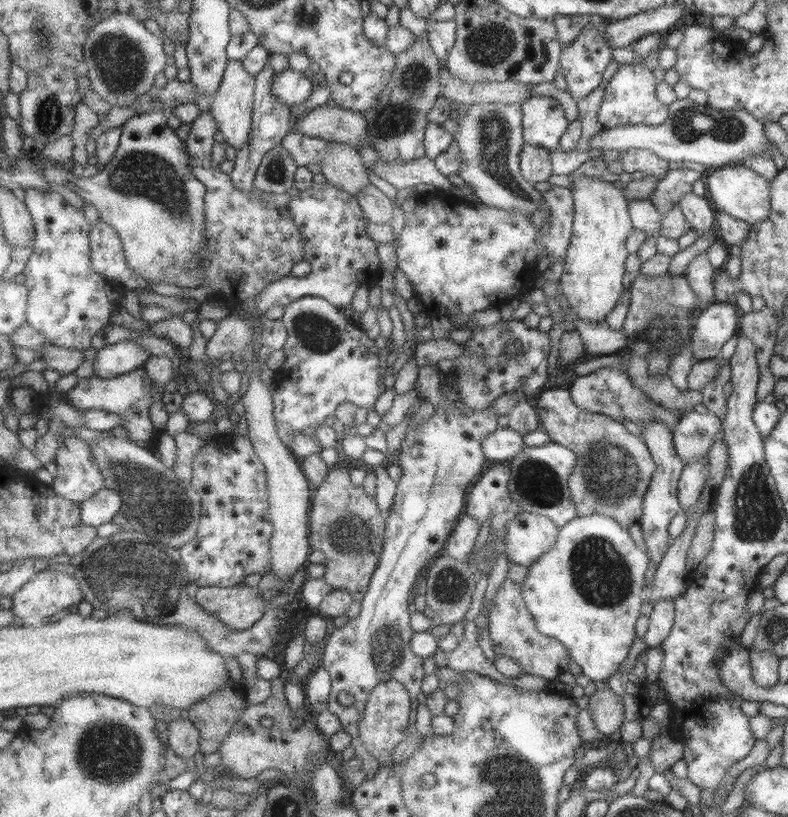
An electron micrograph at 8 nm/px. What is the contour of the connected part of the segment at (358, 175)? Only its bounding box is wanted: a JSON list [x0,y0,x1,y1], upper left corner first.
[322,140,371,197]

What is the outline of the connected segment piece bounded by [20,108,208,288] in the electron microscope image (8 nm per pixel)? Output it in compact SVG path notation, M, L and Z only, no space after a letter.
M161 108L135 115L123 126L122 139L115 156L101 165L99 174L83 178L59 163L32 158L24 149L20 160L33 159L49 182L65 186L70 182L73 190L87 203L97 208L100 219L117 229L122 238L129 264L150 282L165 282L197 288L202 274L198 254L206 249L205 195L207 186L192 172L188 144L167 126L168 111Z

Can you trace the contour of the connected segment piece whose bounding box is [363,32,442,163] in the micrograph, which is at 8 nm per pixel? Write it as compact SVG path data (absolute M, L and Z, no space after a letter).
M429 32L418 37L418 41L407 51L397 55L396 70L392 82L376 106L363 112L369 131L369 146L376 150L379 159L392 163L407 162L426 156L426 132L430 124L429 113L442 96L440 81L440 58L433 50Z

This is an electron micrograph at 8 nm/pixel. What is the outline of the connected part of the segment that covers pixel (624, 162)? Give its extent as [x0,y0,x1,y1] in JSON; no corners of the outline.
[618,149,669,180]

